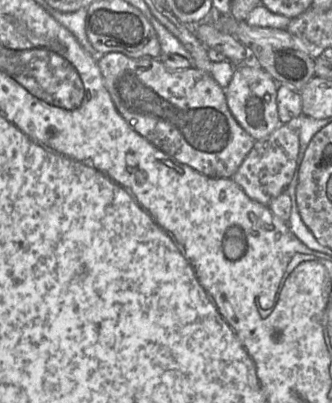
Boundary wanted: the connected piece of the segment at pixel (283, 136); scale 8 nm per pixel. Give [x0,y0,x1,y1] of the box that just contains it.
[232,124,299,206]

